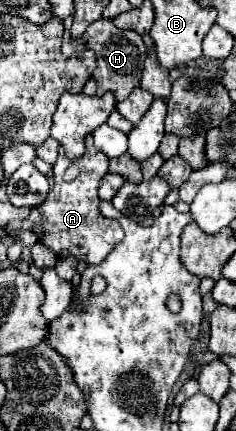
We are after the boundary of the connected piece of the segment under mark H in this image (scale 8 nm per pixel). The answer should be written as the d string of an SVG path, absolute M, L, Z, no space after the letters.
M101 18L101 20L93 22L85 30L85 34L79 40L75 40L75 44L79 44L79 48L91 48L97 56L97 68L93 72L93 78L97 82L99 96L105 92L113 92L117 96L117 100L123 100L131 94L131 90L135 86L139 86L147 48L143 44L143 38L135 30L119 30L111 20Z

